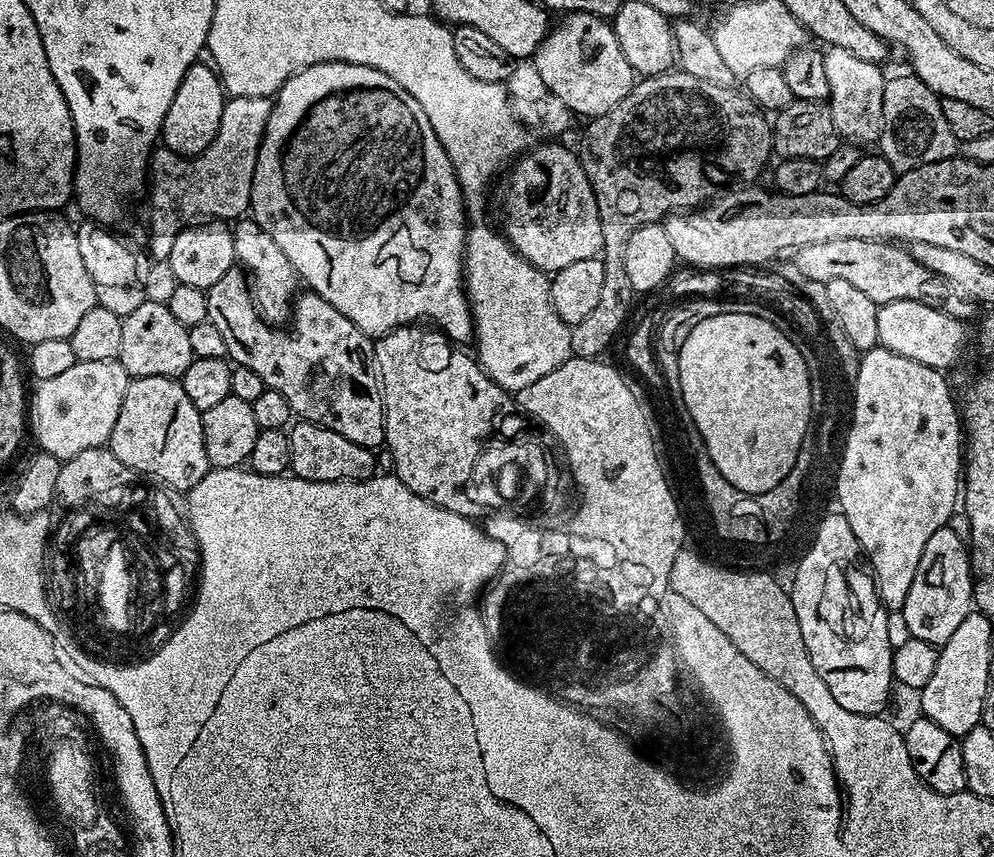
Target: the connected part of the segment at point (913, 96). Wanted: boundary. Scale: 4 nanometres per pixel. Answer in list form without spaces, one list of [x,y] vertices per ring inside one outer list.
[[[914,74],[889,79],[884,85],[884,125],[878,141],[879,155],[892,163],[897,173],[951,160],[957,155],[958,141],[954,130],[946,123],[942,114],[941,97],[926,87]]]

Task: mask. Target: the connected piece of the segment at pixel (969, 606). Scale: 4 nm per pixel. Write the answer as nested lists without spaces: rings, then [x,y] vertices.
[[[947,526],[934,530],[930,542],[922,550],[922,562],[918,562],[918,574],[910,582],[910,594],[906,594],[903,606],[909,637],[921,639],[935,646],[946,643],[962,618],[973,611],[972,561],[969,546],[957,539]]]

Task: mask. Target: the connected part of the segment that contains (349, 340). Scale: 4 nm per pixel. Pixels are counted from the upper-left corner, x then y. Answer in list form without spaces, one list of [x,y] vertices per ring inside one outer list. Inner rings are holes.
[[[236,266],[232,267],[226,274],[222,274],[222,278],[218,278],[218,282],[214,282],[214,286],[207,289],[207,294],[207,320],[214,326],[218,326],[218,330],[226,342],[226,350],[228,351],[227,359],[233,365],[241,364],[250,370],[254,370],[254,374],[258,374],[258,378],[262,378],[265,388],[278,390],[278,394],[282,394],[282,398],[286,398],[286,402],[290,402],[293,413],[301,421],[310,424],[321,424],[324,428],[329,428],[338,434],[342,434],[342,438],[350,438],[350,442],[358,442],[358,446],[362,446],[363,448],[376,450],[379,449],[378,446],[381,447],[384,444],[384,393],[380,391],[380,377],[376,375],[374,367],[374,340],[373,337],[367,336],[362,330],[358,330],[358,326],[354,326],[354,322],[350,322],[350,318],[346,318],[346,314],[338,314],[338,310],[334,310],[334,306],[330,306],[330,302],[326,302],[318,293],[311,290],[304,290],[295,297],[292,305],[292,314],[290,317],[292,329],[289,332],[280,332],[284,330],[268,324],[261,318],[260,311],[256,308],[256,302],[252,298],[249,281],[246,279],[245,273]]]

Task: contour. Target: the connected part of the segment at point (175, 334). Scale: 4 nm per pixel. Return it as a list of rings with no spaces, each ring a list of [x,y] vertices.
[[[145,298],[142,306],[122,319],[122,346],[118,357],[120,364],[127,370],[129,377],[170,376],[179,378],[184,375],[194,358],[190,350],[190,334],[174,314],[170,314],[163,299]]]

